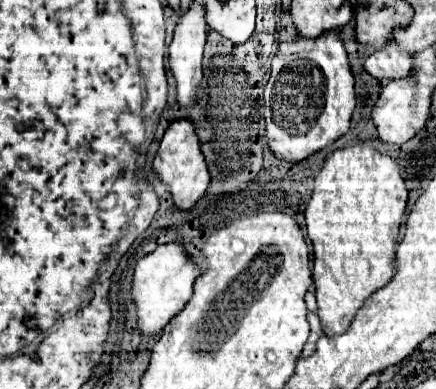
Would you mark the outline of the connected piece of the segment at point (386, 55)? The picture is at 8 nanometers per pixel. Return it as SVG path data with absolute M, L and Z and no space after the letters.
M390 39L388 45L384 45L384 49L374 51L364 61L364 69L372 77L380 79L380 83L386 83L392 77L408 77L412 69L412 57L400 49L396 39Z

